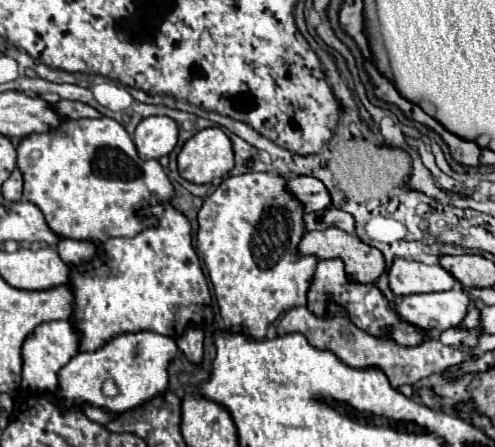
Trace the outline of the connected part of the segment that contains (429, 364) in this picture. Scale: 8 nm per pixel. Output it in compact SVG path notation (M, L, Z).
M336 305L336 311L332 311L330 319L316 317L312 311L308 311L308 307L294 307L280 319L278 333L302 333L310 345L316 345L318 349L332 349L346 365L352 365L352 367L378 365L388 375L390 385L394 389L404 383L416 385L422 377L444 371L468 359L464 357L464 353L460 353L460 349L444 349L444 345L440 345L440 341L436 339L428 339L418 347L402 347L390 339L372 337L370 333L364 333L362 329L352 325L352 321L344 317L344 311L338 305Z

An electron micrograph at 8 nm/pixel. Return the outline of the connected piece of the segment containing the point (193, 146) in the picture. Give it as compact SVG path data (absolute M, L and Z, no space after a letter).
M208 127L188 139L178 155L178 171L184 179L204 185L222 179L234 167L232 141L220 127Z

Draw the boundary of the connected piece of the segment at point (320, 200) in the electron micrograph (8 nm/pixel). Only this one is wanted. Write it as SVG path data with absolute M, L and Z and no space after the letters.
M294 177L288 181L288 189L292 191L292 195L304 203L306 213L312 211L324 211L328 207L332 207L332 199L328 189L324 187L322 181L314 179L314 177Z

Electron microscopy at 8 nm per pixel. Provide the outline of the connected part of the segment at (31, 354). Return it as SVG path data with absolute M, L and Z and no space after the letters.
M46 321L24 339L22 349L22 385L36 391L56 391L58 371L78 353L80 335L70 321Z

